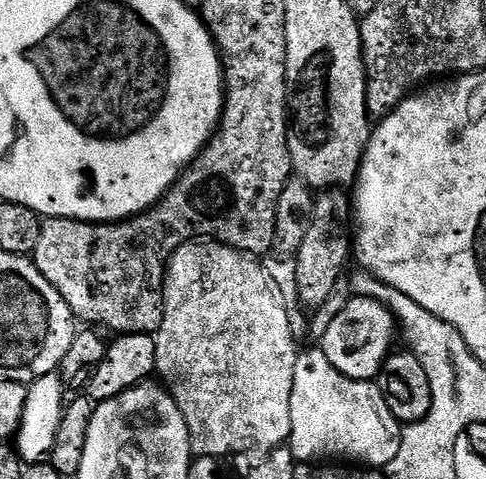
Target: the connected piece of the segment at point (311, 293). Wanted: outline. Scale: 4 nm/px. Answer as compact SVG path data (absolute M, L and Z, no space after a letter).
M342 188L325 189L316 196L313 223L309 223L309 232L293 258L300 306L311 311L325 303L333 287L341 284L342 277L339 276L347 265L347 256L350 258L353 253L353 201L343 193L346 192Z

